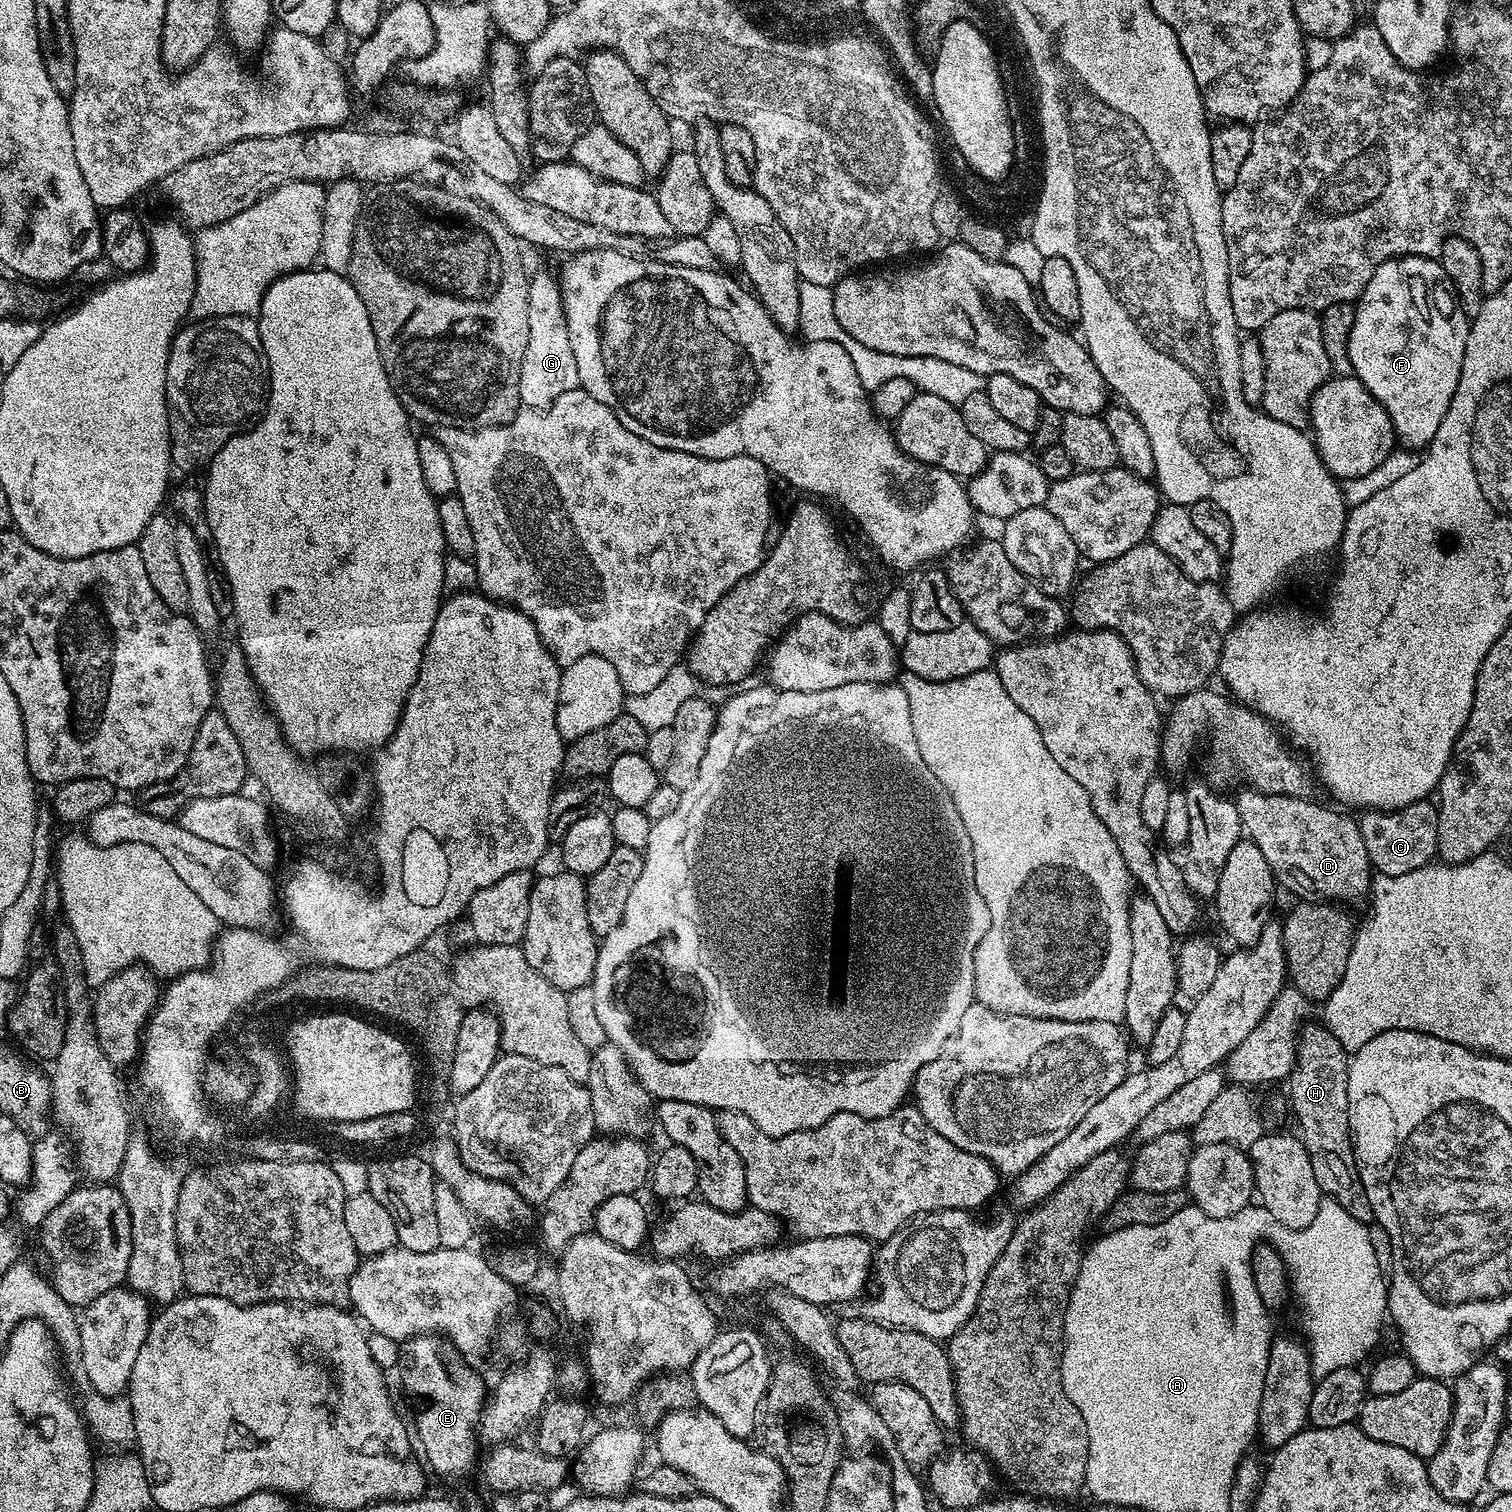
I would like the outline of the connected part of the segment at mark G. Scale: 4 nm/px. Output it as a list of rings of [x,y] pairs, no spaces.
[[[548,272],[531,273],[528,282],[528,301],[530,302],[530,338],[526,342],[526,354],[522,358],[520,371],[520,402],[525,409],[543,410],[552,405],[566,390],[580,387],[578,362],[574,362],[574,346],[570,346],[570,330],[566,326],[564,299],[560,293],[560,281]]]

